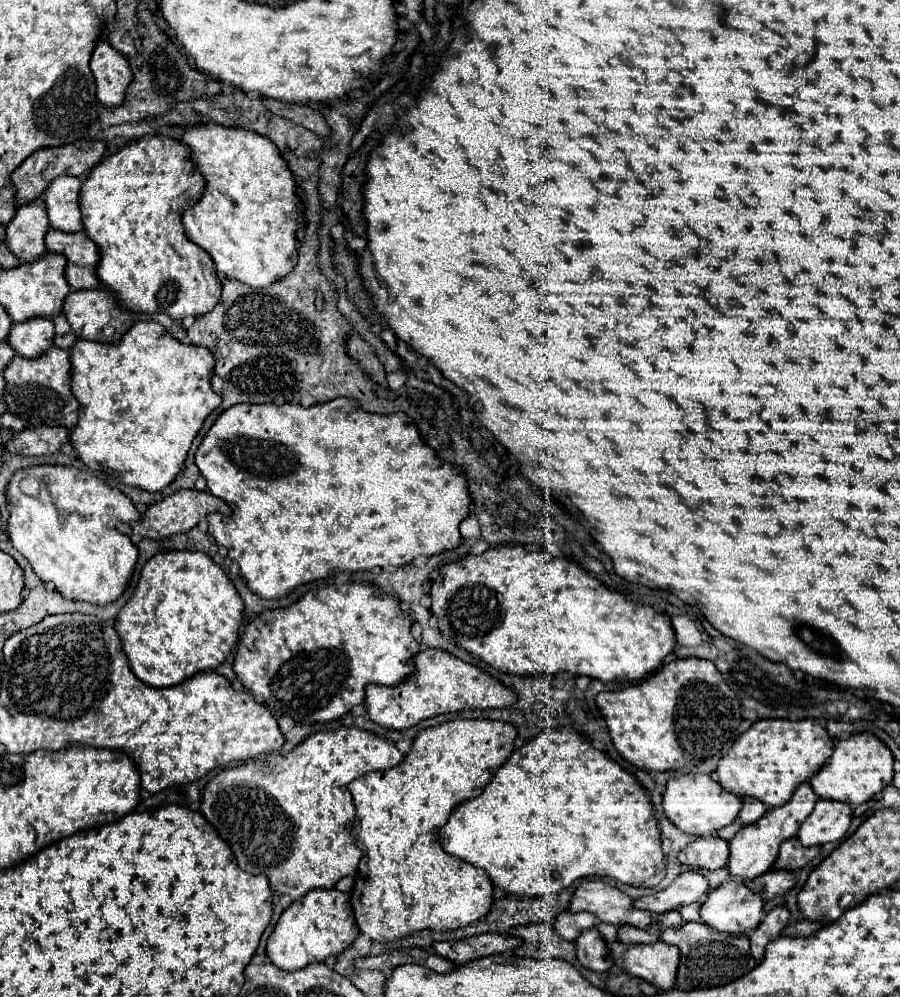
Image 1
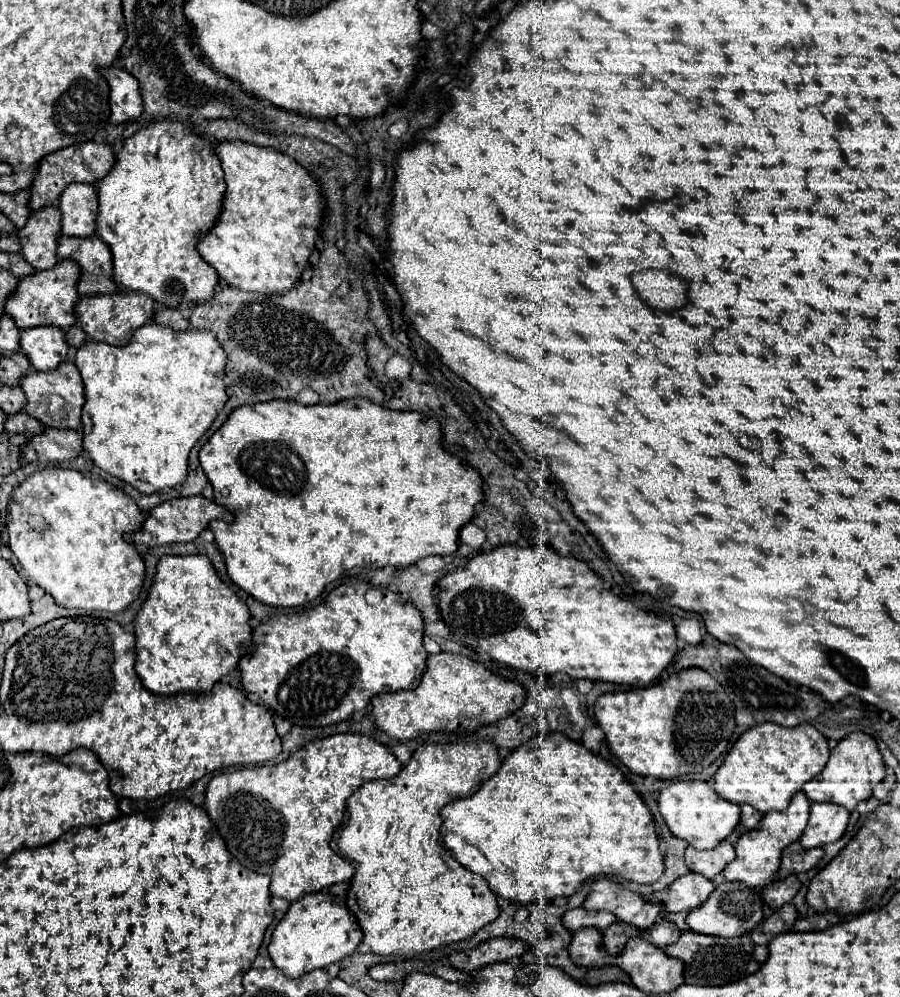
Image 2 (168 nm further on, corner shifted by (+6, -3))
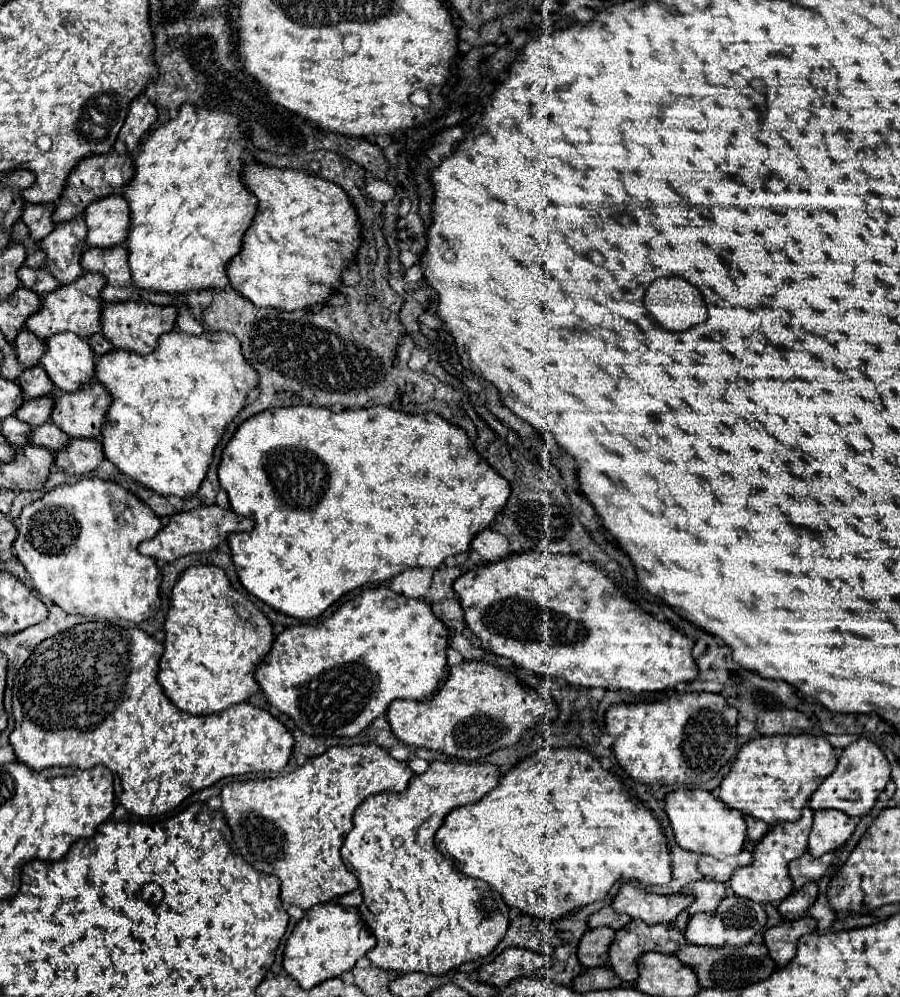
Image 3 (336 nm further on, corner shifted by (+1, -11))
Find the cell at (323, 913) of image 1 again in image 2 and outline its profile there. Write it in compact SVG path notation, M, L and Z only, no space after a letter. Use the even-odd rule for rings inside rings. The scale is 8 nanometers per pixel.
M309 893L291 903L287 915L275 927L269 943L269 955L275 967L279 967L287 977L295 979L351 955L361 939L361 927L349 911L345 897L337 897L331 893Z

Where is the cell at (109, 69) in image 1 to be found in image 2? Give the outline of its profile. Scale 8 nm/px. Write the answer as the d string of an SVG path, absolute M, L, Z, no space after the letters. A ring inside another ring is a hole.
M109 67L101 69L103 77L109 81L111 95L109 95L109 105L111 105L111 125L123 125L127 121L135 121L143 113L143 101L139 93L139 81L129 75L123 69Z

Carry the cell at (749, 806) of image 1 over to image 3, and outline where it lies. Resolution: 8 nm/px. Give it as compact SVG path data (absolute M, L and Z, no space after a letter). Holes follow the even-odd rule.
M746 817L746 823L748 823L748 839L750 841L758 841L758 839L762 839L764 835L766 835L766 831L768 831L768 825L764 823L764 821L760 821L760 819L754 819L754 817Z

